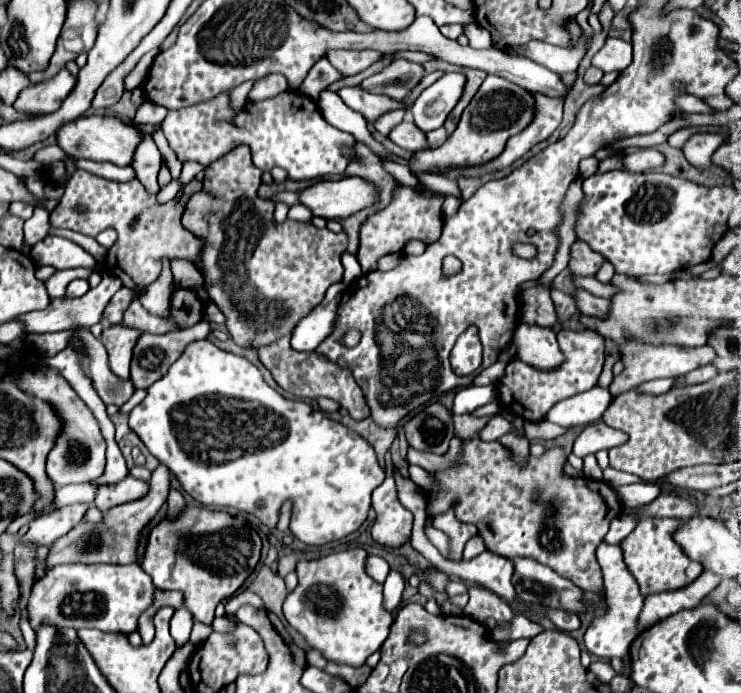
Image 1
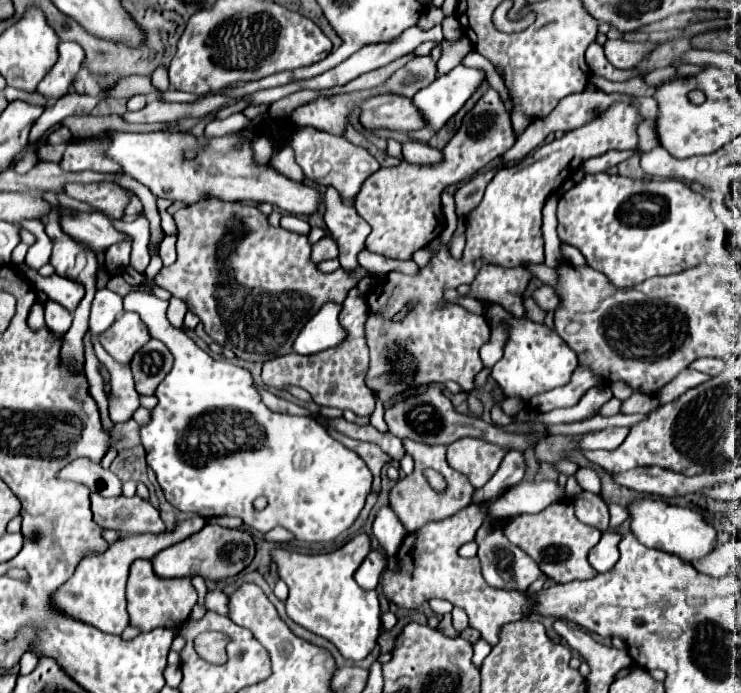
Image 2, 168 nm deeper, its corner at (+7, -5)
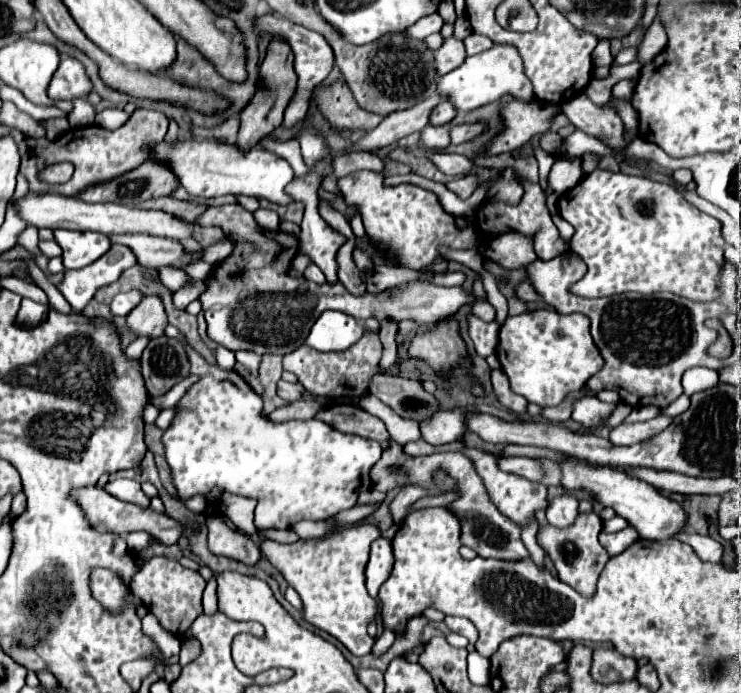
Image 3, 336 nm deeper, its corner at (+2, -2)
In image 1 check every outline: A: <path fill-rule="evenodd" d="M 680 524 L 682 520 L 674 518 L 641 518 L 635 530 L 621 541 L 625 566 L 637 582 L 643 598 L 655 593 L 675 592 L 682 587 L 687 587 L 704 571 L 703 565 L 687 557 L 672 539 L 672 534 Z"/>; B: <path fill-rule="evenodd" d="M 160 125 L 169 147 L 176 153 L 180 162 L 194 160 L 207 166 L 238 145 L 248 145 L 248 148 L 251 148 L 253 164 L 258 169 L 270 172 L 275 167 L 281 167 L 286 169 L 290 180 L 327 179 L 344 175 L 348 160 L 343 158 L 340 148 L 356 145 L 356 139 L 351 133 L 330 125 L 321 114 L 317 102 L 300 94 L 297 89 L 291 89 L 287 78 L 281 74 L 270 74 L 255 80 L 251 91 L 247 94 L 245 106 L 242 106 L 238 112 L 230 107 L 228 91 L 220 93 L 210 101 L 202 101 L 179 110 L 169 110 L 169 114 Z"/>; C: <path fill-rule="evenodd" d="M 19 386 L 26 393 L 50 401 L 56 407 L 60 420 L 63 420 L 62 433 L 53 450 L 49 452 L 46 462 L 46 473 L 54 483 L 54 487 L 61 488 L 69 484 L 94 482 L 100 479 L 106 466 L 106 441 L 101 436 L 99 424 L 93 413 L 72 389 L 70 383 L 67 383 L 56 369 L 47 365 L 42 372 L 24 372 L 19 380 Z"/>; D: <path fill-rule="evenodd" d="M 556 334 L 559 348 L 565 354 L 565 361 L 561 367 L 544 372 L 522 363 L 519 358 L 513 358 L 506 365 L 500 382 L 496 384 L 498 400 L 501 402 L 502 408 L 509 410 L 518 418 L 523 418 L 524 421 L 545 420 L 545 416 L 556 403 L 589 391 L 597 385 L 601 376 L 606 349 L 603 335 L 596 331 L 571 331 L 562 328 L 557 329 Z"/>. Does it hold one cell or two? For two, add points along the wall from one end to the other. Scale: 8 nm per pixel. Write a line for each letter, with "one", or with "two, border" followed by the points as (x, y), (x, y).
A: one
B: two, border (290, 89), (279, 92), (269, 98), (247, 102)
C: one
D: one

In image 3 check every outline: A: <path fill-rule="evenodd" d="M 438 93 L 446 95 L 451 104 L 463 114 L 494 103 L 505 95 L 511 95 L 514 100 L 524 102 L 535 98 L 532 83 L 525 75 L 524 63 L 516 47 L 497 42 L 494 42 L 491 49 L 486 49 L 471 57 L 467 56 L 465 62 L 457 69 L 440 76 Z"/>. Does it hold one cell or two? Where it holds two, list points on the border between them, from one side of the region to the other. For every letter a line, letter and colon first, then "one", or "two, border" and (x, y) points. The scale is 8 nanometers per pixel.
A: one

